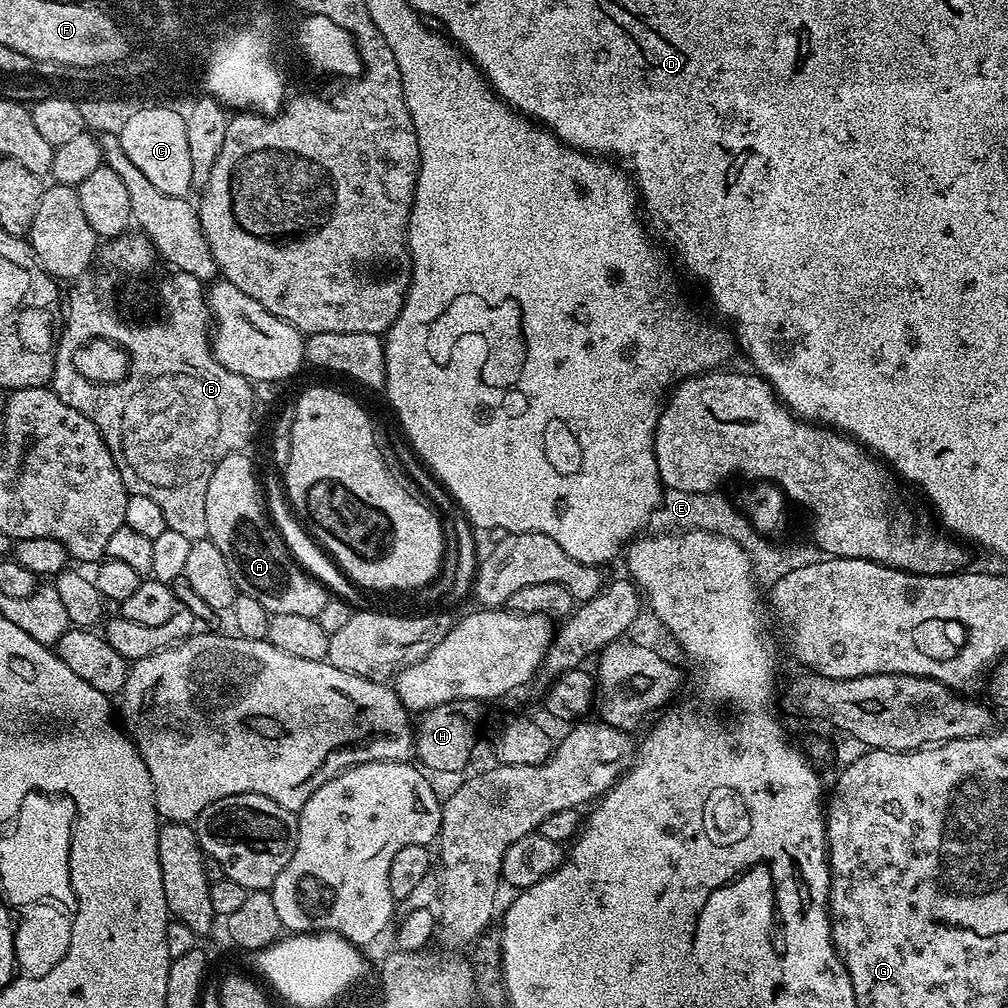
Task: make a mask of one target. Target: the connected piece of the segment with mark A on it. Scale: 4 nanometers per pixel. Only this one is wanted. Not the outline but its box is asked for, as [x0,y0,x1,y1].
[206,451,330,616]

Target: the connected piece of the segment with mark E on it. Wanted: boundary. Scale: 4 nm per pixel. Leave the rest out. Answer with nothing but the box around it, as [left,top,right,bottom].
[627,448,817,598]

